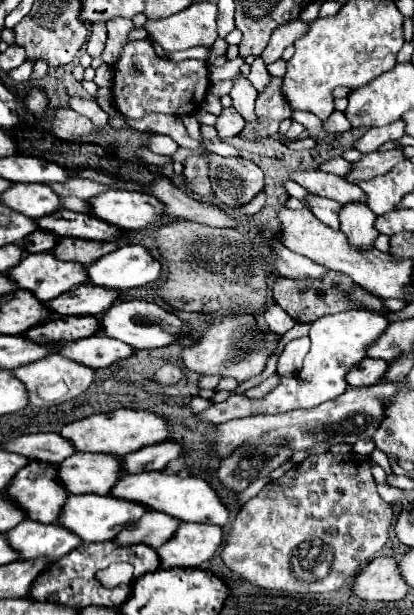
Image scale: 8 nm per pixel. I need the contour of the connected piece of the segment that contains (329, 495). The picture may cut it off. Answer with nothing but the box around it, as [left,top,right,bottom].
[222,452,398,594]

